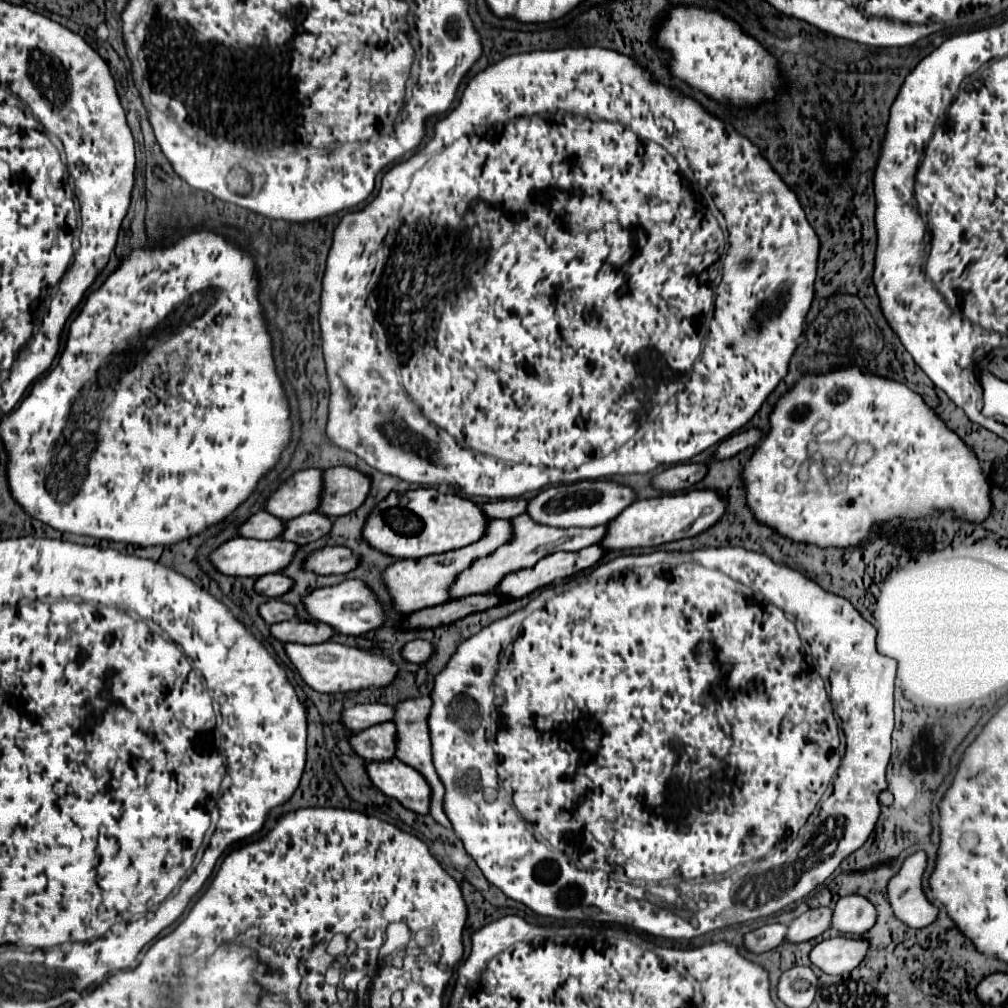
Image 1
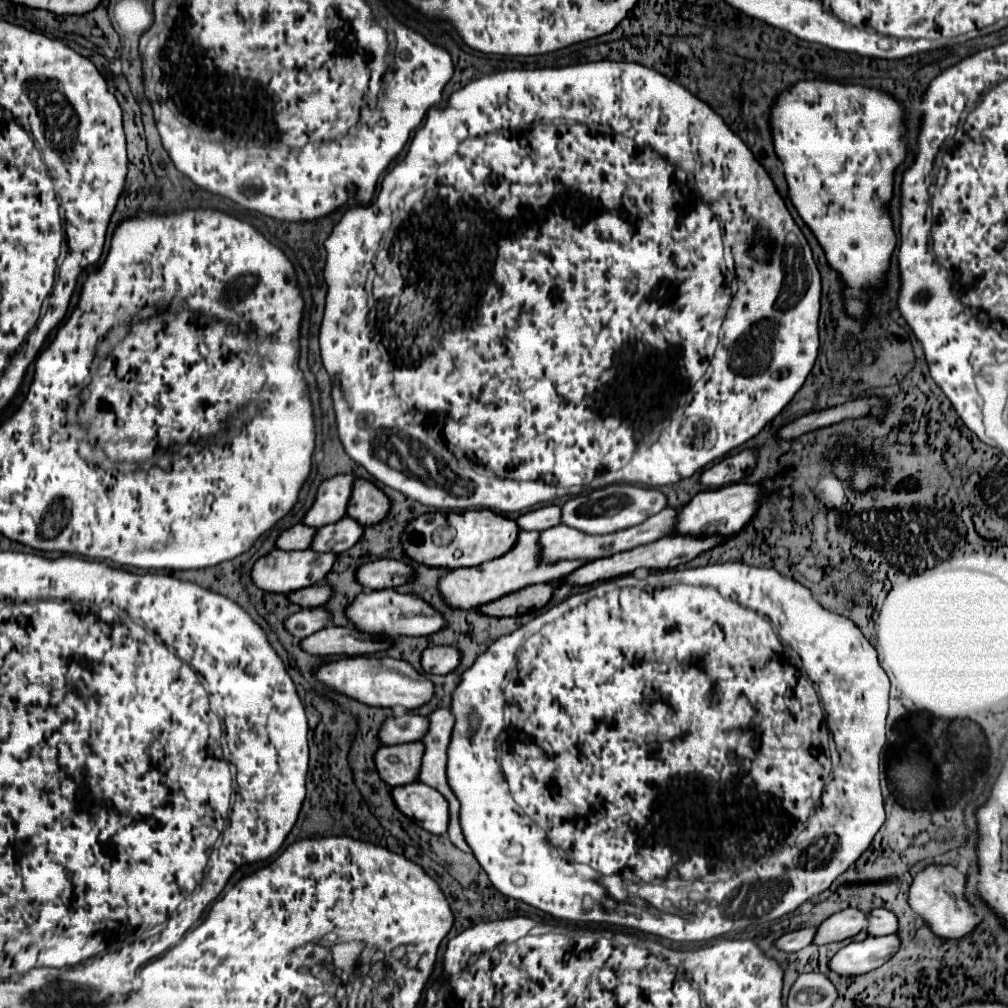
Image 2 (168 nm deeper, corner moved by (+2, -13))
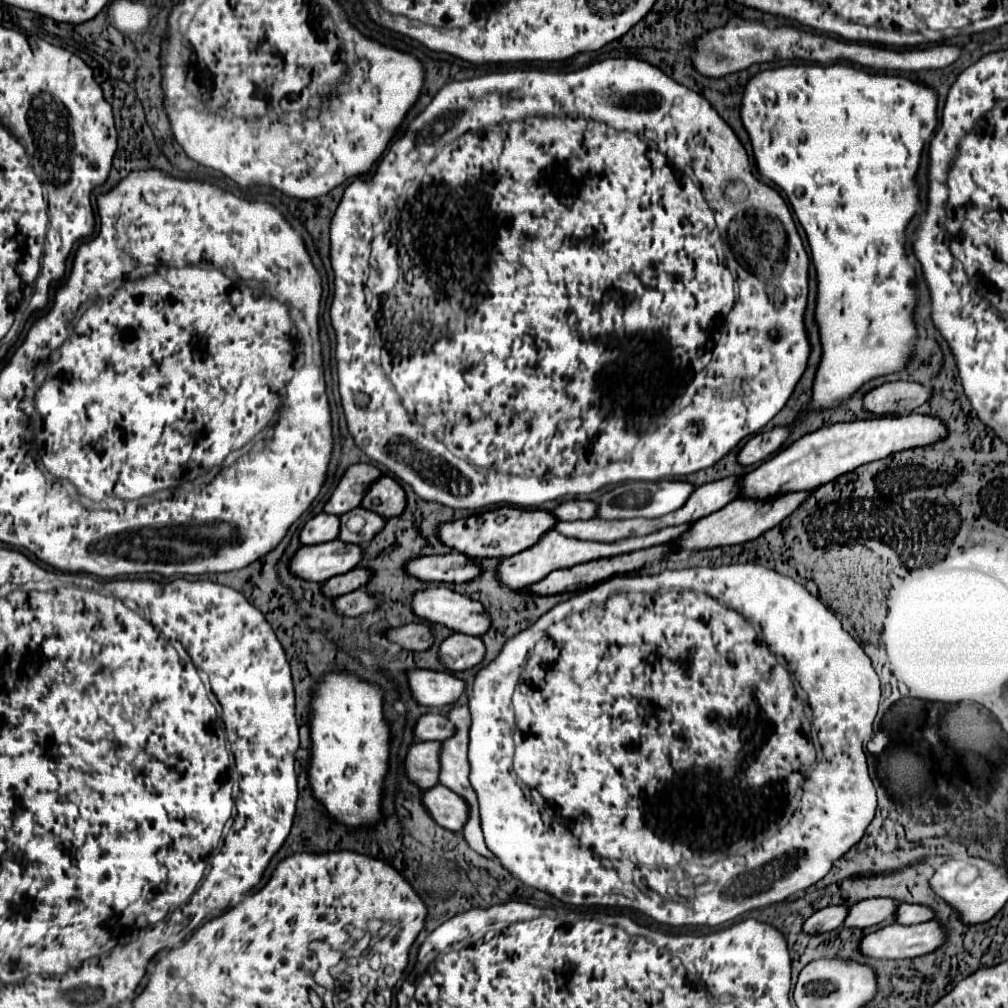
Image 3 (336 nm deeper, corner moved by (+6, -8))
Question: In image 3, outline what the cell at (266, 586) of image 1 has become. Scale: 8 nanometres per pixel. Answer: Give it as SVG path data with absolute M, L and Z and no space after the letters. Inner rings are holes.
M357 567L357 569L351 569L343 575L335 575L331 577L331 581L325 581L323 585L323 593L329 595L329 597L339 597L339 595L345 595L345 593L351 593L355 589L361 589L363 585L369 583L371 579L371 569L363 569L363 567Z

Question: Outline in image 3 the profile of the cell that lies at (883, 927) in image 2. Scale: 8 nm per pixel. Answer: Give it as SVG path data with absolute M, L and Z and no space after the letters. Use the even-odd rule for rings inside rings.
M901 903L899 911L895 915L895 921L901 925L913 925L913 923L925 923L935 917L935 911L927 905L917 903Z

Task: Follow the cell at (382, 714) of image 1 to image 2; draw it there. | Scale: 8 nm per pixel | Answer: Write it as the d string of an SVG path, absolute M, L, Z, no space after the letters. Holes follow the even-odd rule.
M403 714L387 718L379 728L381 744L403 744L415 742L423 736L423 728L427 728L427 718L419 714Z

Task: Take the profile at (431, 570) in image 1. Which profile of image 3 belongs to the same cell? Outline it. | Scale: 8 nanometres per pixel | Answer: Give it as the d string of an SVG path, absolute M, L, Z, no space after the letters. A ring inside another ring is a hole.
M683 523L683 525L677 525L677 527L665 527L665 529L659 529L651 535L627 537L627 539L619 539L619 541L613 541L613 543L569 539L569 537L561 535L559 531L551 531L551 535L543 535L543 539L537 543L537 547L531 547L531 551L521 551L519 555L515 555L511 559L503 559L503 563L499 565L499 577L507 587L529 587L533 583L539 583L541 579L545 579L555 569L569 569L569 567L575 567L579 563L587 563L587 561L593 561L593 559L615 557L615 555L621 555L621 553L647 549L647 547L653 547L653 545L659 545L659 543L665 543L665 541L675 541L691 525L693 523Z

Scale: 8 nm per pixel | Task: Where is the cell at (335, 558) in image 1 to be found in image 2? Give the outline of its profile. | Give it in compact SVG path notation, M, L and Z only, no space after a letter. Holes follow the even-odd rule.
M399 560L365 562L355 570L355 580L365 590L383 590L411 580L411 568Z

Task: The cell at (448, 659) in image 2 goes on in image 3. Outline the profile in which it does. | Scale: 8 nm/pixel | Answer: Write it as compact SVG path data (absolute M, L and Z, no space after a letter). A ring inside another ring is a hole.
M453 633L441 643L439 661L451 671L463 671L479 665L485 657L485 643L481 637Z

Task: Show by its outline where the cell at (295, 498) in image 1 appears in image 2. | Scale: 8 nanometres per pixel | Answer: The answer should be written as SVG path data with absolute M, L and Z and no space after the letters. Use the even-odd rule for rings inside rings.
M349 474L323 480L317 488L315 502L305 512L301 522L311 528L319 528L319 526L341 520L345 516L347 500L351 494L351 484L353 484L353 476Z

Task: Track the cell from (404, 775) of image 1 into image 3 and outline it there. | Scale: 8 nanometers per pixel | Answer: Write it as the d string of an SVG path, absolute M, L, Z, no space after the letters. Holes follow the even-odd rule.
M443 785L425 791L423 803L431 811L431 817L449 831L461 831L469 819L467 801Z

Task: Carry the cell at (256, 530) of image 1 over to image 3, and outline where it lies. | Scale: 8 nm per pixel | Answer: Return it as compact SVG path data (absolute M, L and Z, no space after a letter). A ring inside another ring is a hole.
M321 513L307 521L307 525L301 531L301 543L303 545L317 545L339 537L339 515Z

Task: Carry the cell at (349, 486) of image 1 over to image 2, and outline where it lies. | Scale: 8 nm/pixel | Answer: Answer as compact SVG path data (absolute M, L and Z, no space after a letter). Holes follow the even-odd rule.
M363 478L353 480L353 492L345 516L353 518L361 526L367 526L383 520L387 510L389 510L389 500L373 482Z

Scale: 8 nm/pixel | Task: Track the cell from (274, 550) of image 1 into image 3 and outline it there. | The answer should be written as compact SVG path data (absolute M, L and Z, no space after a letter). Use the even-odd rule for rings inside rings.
M335 539L301 547L291 561L291 571L301 579L323 583L335 575L355 569L361 559L363 549L359 545Z

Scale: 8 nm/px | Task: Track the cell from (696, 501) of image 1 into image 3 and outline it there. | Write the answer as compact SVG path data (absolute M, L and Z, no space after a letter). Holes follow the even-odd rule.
M897 415L897 417L875 417L851 423L835 423L831 427L817 429L779 451L771 459L763 461L755 471L747 473L741 483L741 497L767 497L783 495L787 491L803 491L825 485L857 467L885 459L895 451L907 451L917 447L933 445L947 439L949 431L939 417L933 415Z

